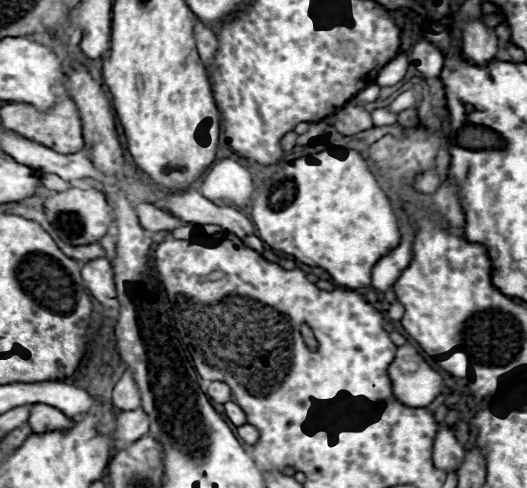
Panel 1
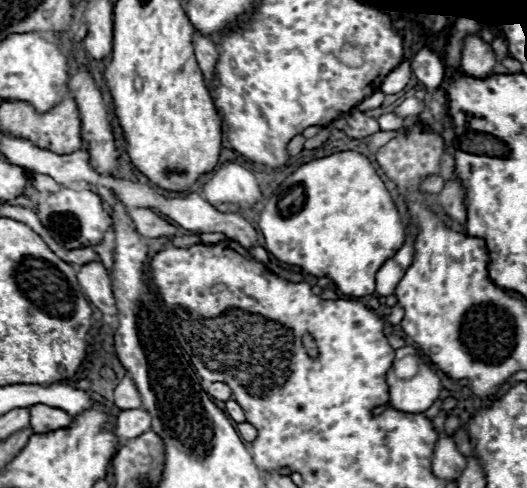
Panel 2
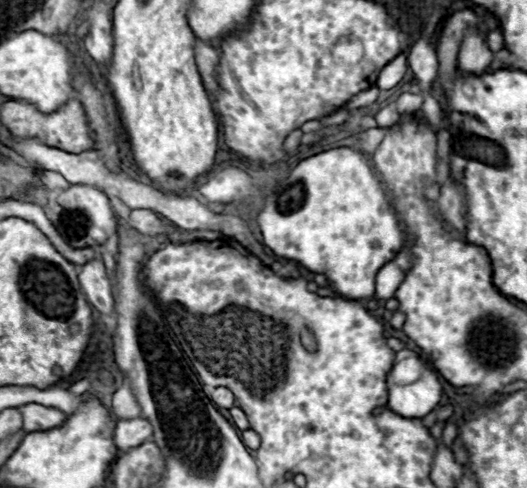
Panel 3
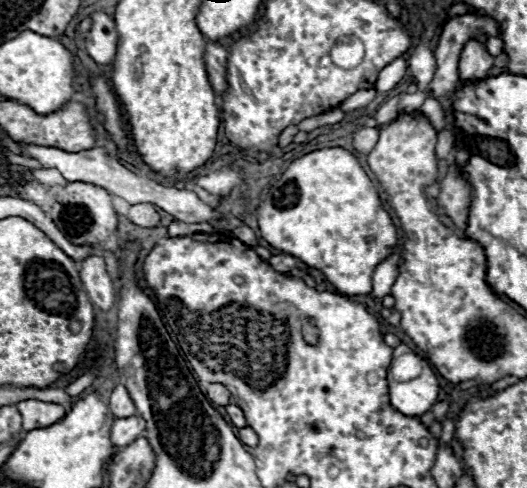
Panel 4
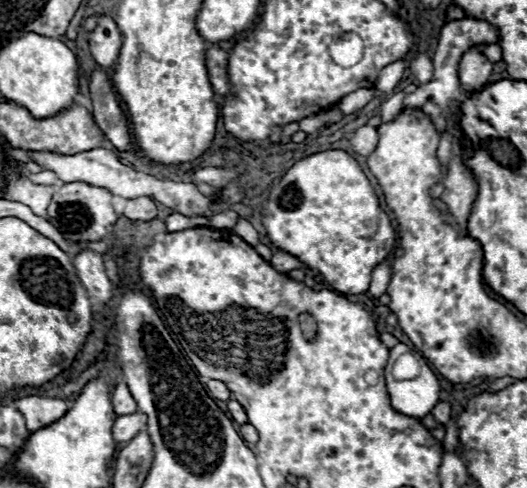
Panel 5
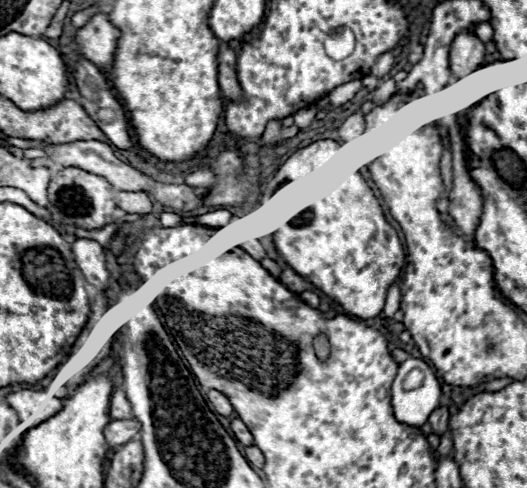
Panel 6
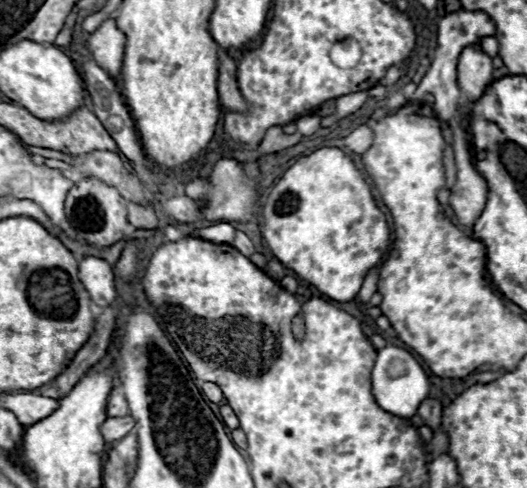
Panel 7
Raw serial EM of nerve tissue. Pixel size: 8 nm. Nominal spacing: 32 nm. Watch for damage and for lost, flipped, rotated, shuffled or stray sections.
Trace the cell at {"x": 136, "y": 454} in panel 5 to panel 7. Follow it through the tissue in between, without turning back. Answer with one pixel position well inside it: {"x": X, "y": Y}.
{"x": 121, "y": 463}

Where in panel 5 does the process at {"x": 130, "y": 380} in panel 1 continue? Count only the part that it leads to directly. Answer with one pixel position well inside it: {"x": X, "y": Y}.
{"x": 122, "y": 400}

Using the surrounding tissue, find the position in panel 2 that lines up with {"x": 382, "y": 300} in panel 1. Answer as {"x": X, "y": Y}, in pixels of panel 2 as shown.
{"x": 384, "y": 304}

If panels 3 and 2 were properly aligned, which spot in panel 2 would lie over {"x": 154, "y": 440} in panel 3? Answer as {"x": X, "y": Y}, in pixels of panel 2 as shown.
{"x": 151, "y": 430}

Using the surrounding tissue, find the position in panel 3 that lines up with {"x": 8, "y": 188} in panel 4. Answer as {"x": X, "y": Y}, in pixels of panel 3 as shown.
{"x": 9, "y": 189}

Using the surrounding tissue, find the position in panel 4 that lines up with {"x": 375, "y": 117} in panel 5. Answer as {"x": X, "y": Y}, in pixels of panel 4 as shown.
{"x": 374, "y": 117}

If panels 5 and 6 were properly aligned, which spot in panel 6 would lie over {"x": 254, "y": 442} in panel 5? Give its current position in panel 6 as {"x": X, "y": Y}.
{"x": 261, "y": 464}

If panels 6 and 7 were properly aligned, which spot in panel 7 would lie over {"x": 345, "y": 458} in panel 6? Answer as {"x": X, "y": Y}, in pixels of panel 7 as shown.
{"x": 326, "y": 442}

